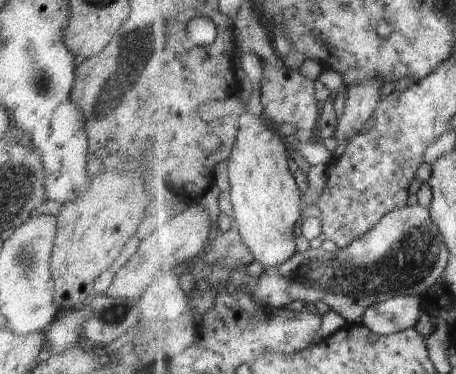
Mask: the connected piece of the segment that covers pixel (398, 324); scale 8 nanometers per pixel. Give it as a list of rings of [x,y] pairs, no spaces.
[[[402,295],[374,303],[364,313],[363,324],[380,336],[390,336],[415,328],[425,308],[423,298]]]

